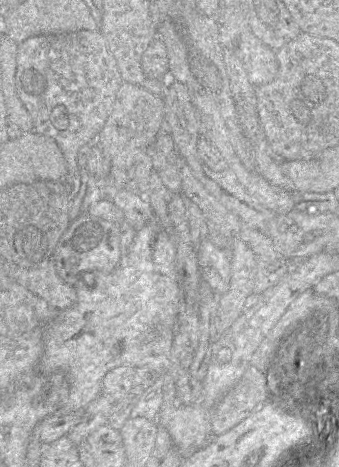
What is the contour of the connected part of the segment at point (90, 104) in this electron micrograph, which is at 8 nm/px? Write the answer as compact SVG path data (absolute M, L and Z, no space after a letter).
M99 30L38 35L18 44L16 90L32 118L32 132L54 139L64 156L67 172L63 184L67 194L69 223L84 212L82 200L87 188L88 175L84 169L80 170L77 164L78 151L86 144L95 144L95 139L113 109L116 95L123 82L117 61L109 49L106 38Z

